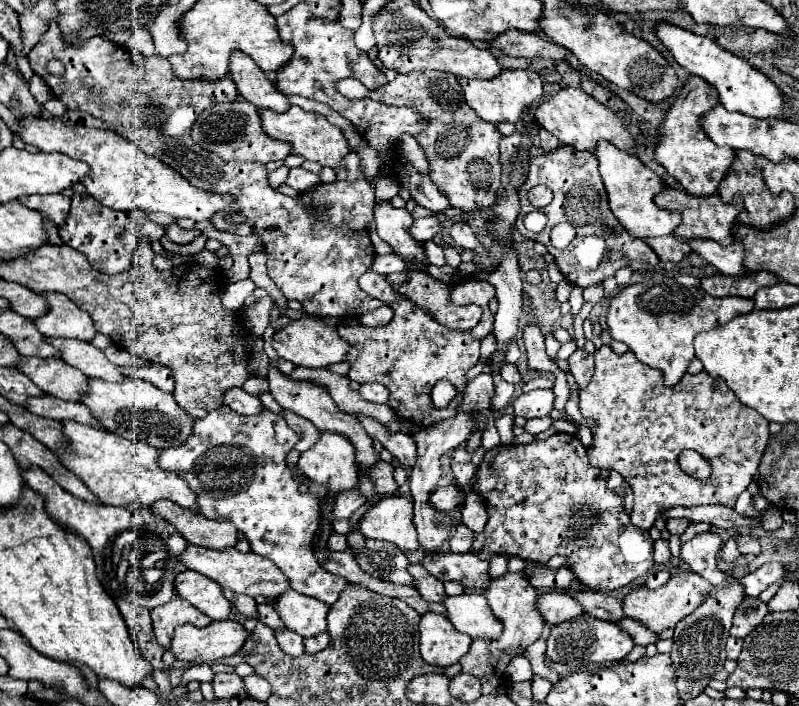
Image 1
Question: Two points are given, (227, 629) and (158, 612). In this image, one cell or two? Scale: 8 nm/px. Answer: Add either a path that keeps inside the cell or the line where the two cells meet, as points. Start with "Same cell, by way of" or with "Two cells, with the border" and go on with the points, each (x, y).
Two cells, with the border (170, 649), (173, 633), (180, 626), (190, 623), (199, 627), (204, 627), (213, 621)

